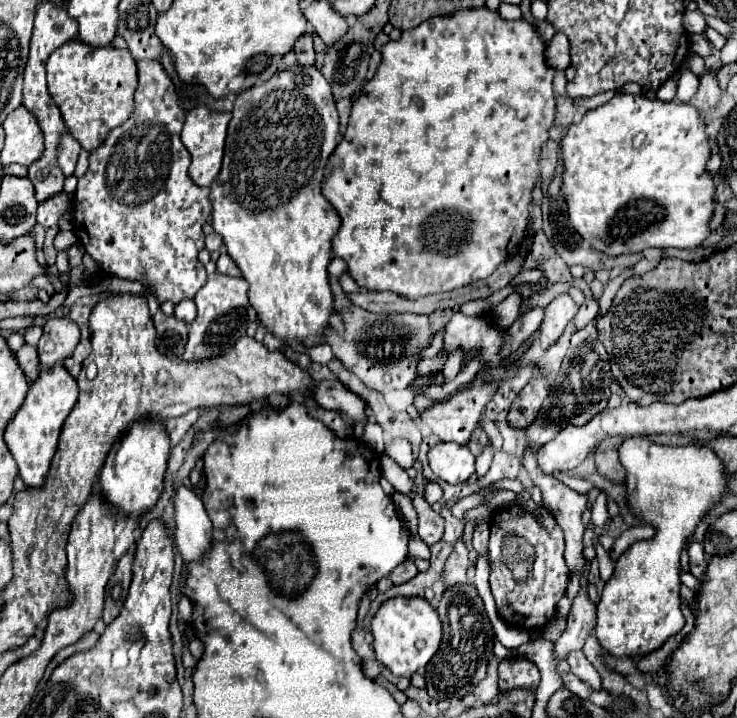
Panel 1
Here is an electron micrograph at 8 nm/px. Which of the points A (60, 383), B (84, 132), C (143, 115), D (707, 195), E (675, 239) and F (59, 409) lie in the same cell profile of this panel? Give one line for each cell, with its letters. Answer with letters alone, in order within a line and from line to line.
A F
B
C
D E

